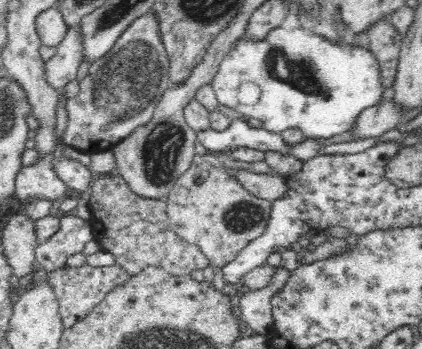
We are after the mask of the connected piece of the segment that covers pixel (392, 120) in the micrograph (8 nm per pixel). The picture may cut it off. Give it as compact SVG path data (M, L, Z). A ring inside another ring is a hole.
M394 98L385 100L375 107L367 108L358 118L358 124L353 130L355 139L381 137L402 122L406 114Z

